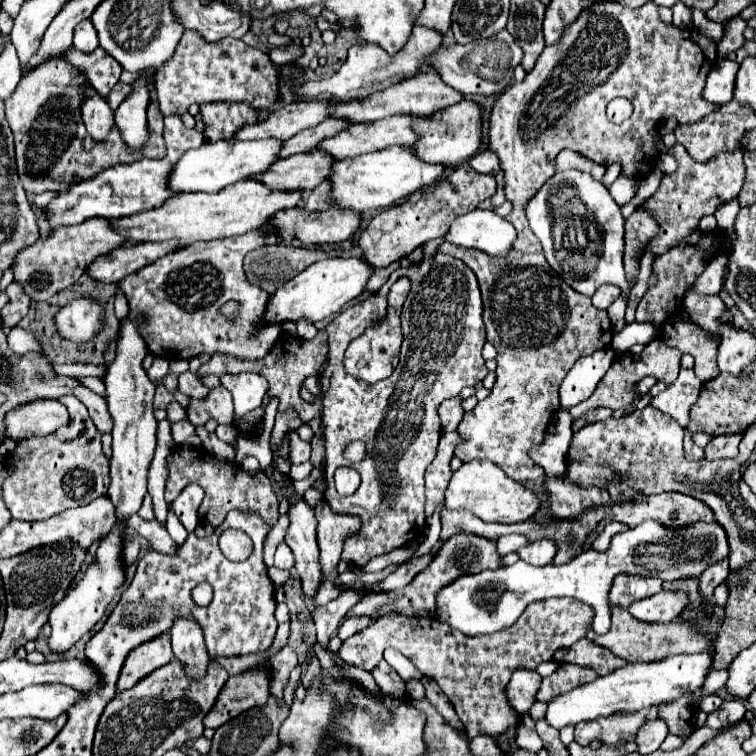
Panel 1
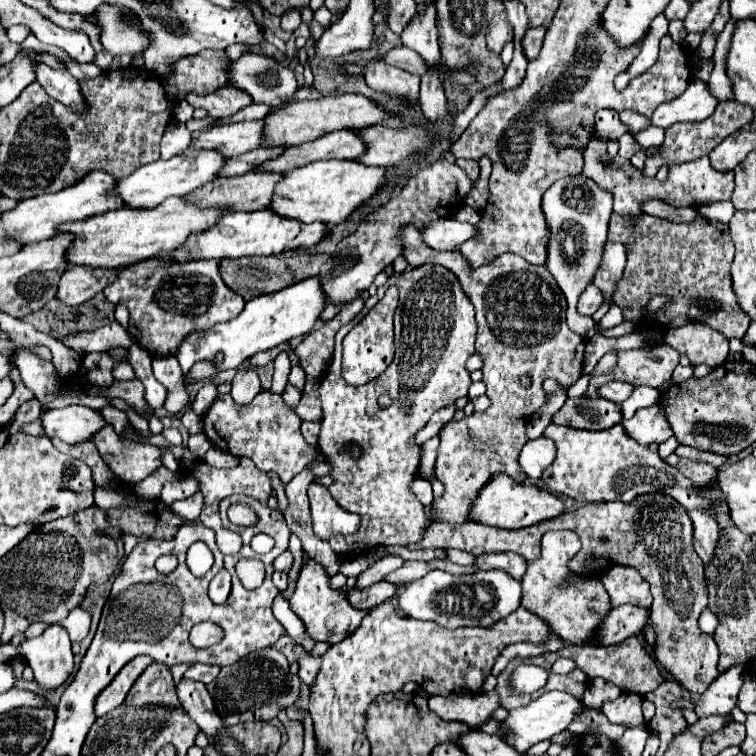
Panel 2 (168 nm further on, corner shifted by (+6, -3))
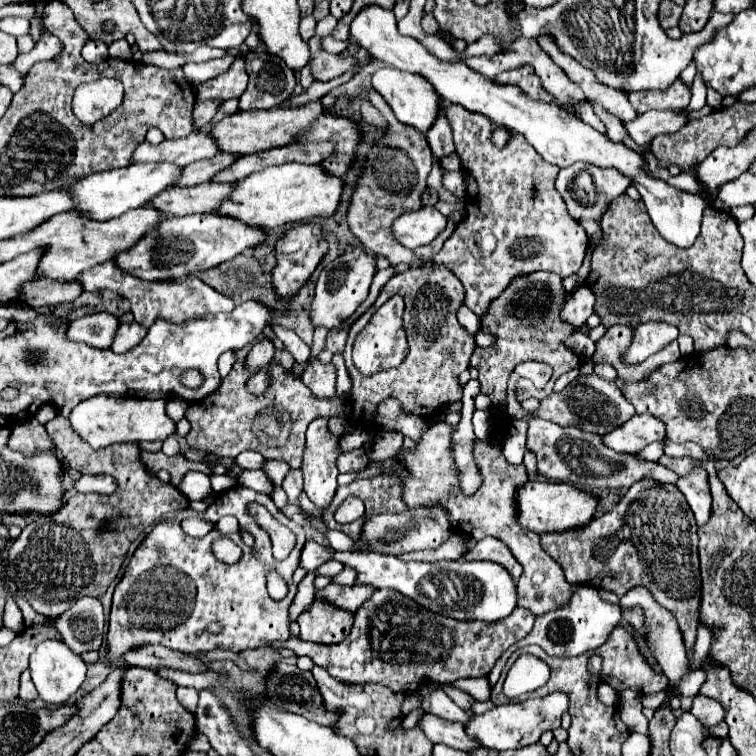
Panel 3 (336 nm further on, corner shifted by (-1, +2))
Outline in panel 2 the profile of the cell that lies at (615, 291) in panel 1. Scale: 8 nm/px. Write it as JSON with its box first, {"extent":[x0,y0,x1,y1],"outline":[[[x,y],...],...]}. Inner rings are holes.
{"extent":[577,283,603,317],"outline":[[[593,283],[587,285],[587,289],[579,295],[579,305],[577,305],[579,315],[587,315],[587,317],[591,317],[591,315],[601,307],[601,303],[603,303],[603,295],[601,295],[601,291],[599,291]]]}

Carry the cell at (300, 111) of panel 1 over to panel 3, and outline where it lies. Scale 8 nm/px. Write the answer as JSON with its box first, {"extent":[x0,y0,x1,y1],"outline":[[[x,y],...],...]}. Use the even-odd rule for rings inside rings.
{"extent":[132,130,220,166],"outline":[[[198,130],[186,138],[164,140],[158,146],[142,142],[136,148],[132,162],[138,162],[138,160],[142,160],[142,162],[174,162],[174,164],[188,166],[198,160],[208,160],[208,158],[216,156],[218,152],[220,152],[220,146],[214,140],[212,132]]]}

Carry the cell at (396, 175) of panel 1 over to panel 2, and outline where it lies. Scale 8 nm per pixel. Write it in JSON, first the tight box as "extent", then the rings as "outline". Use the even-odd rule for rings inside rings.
{"extent":[267,161,385,223],"outline":[[[313,161],[299,169],[283,173],[281,181],[275,183],[275,193],[267,209],[279,217],[297,219],[303,223],[343,223],[363,201],[373,197],[385,181],[385,171],[381,167],[365,167],[355,161]]]}

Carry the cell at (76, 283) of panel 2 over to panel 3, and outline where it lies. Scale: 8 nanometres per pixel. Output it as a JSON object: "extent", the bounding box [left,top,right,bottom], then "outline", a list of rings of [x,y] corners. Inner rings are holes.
{"extent":[22,278,84,308],"outline":[[[42,278],[34,284],[26,284],[22,290],[22,302],[26,302],[32,308],[40,306],[56,306],[62,302],[72,302],[76,300],[84,288],[78,280],[52,280],[52,278]]]}

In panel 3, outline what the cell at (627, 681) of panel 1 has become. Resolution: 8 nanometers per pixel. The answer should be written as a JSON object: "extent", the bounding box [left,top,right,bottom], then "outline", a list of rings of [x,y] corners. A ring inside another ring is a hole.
{"extent":[466,692,568,750],"outline":[[[552,692],[544,698],[528,698],[524,702],[510,702],[496,706],[486,714],[476,714],[468,724],[466,732],[478,738],[484,748],[490,750],[516,750],[536,744],[546,730],[560,728],[562,714],[568,712],[568,696],[564,692]]]}

